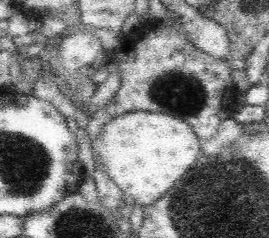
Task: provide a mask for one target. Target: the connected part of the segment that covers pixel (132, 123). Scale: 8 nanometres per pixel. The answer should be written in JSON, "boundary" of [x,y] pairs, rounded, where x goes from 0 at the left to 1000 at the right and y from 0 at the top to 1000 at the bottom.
{"boundary":[[[543,466],[446,471],[431,496],[405,496],[383,550],[338,588],[338,622],[353,681],[383,693],[398,735],[428,761],[461,824],[483,849],[532,866],[591,840],[747,651],[743,580],[688,504],[617,475]]]}

